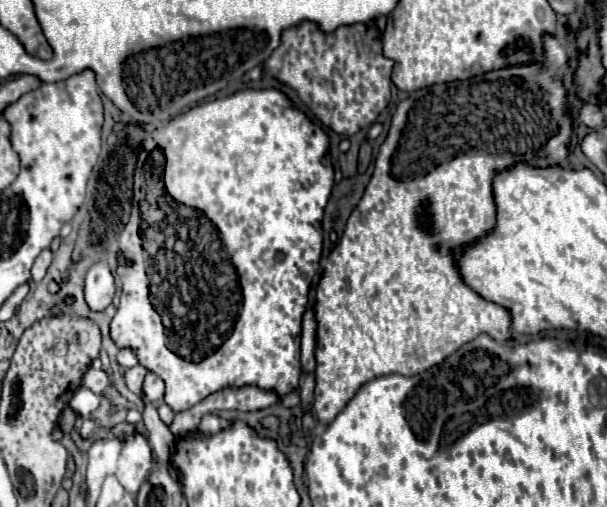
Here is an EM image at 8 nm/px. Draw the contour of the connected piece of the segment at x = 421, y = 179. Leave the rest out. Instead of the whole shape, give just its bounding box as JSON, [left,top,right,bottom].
[313,35,571,425]

